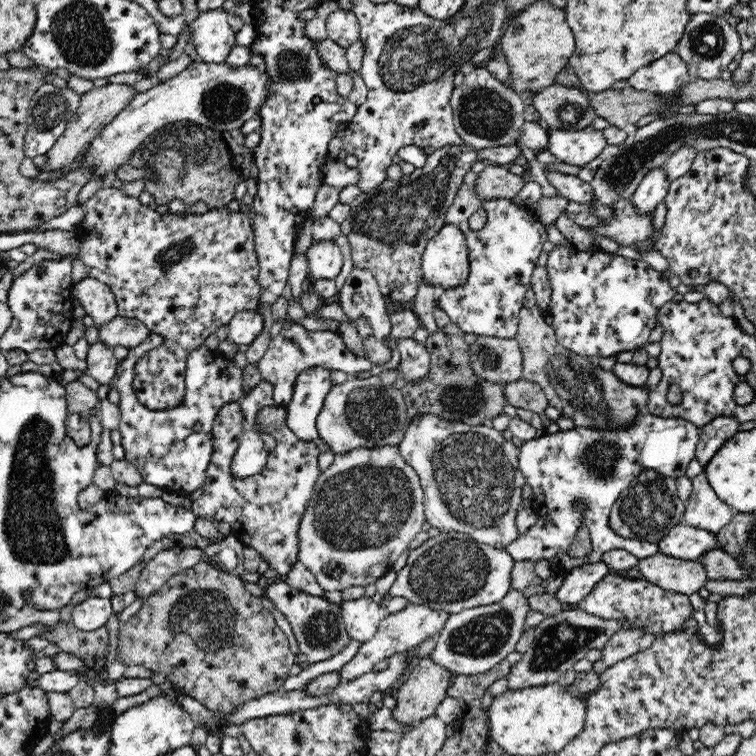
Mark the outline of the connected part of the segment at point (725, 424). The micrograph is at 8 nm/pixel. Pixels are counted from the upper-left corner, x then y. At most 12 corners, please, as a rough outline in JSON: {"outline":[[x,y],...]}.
{"outline":[[718,414],[702,426],[695,457],[708,460],[739,431],[735,416]]}

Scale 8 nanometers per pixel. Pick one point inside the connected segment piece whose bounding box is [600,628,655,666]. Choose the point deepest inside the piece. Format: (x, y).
(625, 643)

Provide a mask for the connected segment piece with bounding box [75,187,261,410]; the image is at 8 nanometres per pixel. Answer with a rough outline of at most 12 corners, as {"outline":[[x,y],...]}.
{"outline":[[101,188],[76,230],[118,315],[166,338],[150,410],[188,352],[261,297],[248,214],[158,213]]}

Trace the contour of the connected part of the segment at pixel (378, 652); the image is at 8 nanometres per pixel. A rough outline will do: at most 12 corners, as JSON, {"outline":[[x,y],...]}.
{"outline":[[408,604],[389,614],[340,671],[339,683],[440,634],[449,614]]}

